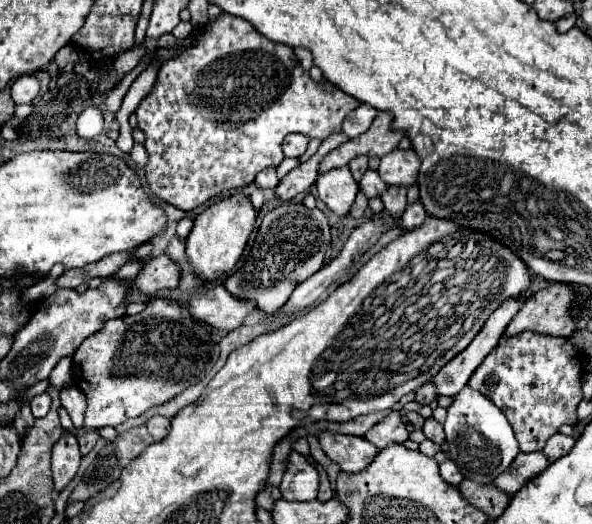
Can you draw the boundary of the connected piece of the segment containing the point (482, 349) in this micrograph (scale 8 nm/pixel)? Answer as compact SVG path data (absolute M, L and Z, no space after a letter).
M524 300L520 302L504 302L486 322L486 326L480 330L480 334L470 342L470 346L466 350L462 350L462 354L458 354L458 358L450 360L434 378L434 386L436 386L436 396L456 396L466 384L470 374L480 366L480 362L488 356L490 350L496 348L498 340L502 338L506 326L510 324L510 320L516 316L516 312L520 310Z

